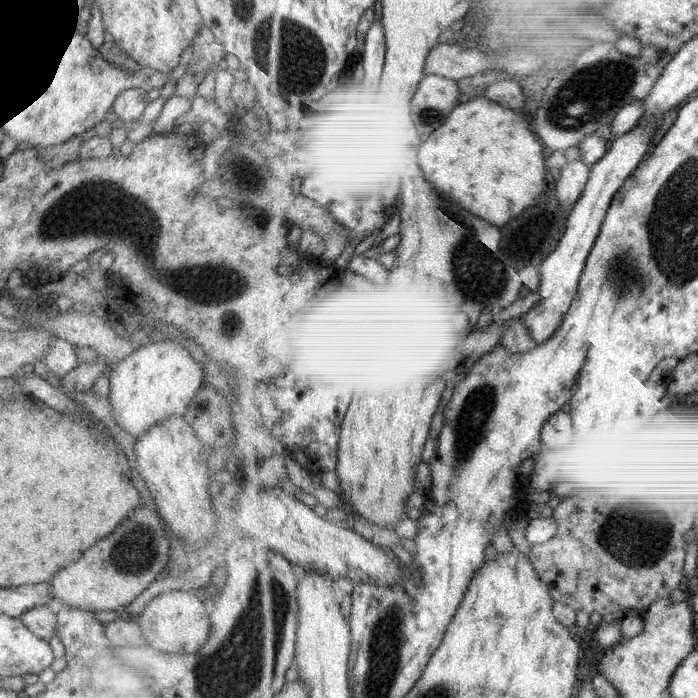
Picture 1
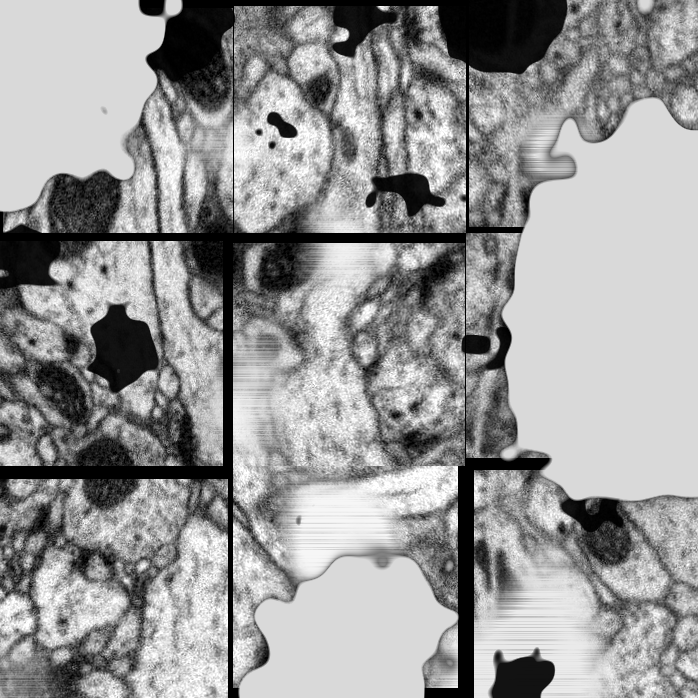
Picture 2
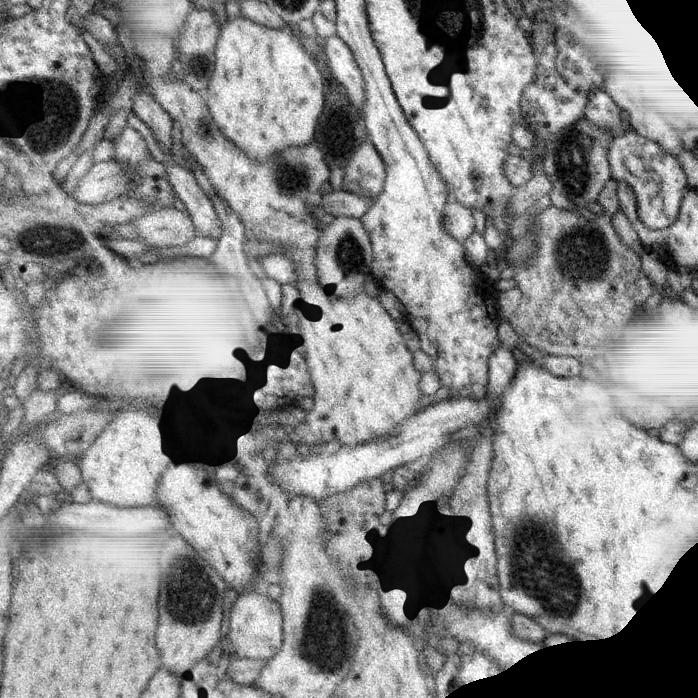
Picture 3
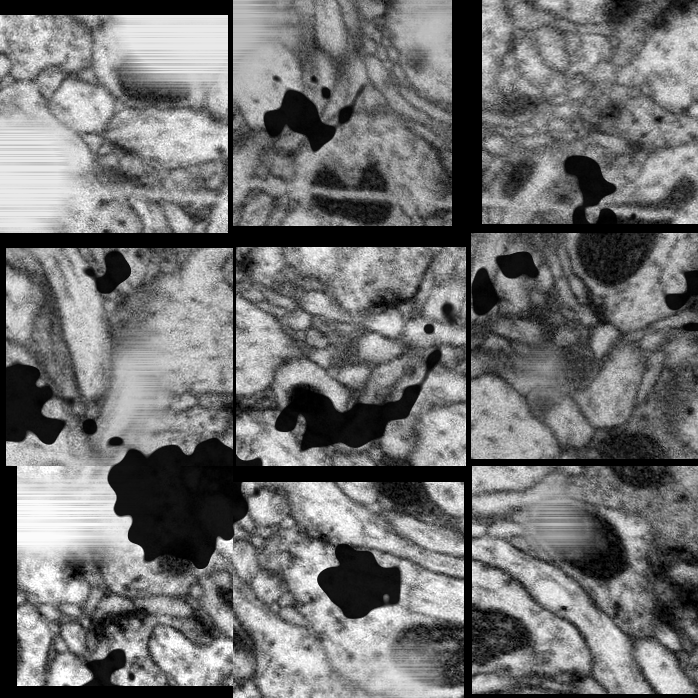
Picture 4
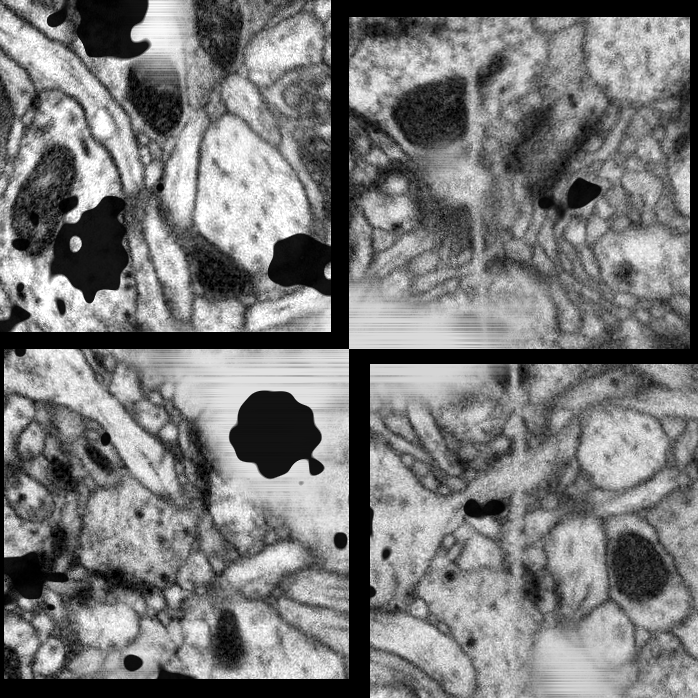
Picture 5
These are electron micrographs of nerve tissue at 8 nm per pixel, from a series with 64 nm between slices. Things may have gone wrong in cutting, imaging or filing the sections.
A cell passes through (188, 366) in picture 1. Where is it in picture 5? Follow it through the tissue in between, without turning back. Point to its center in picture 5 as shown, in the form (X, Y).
(620, 448)

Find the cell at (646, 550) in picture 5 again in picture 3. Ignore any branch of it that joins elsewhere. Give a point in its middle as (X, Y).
(191, 603)

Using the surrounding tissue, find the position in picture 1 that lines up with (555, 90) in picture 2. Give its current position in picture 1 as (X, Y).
(251, 130)

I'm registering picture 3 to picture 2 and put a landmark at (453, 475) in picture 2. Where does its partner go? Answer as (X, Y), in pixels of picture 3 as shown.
(287, 478)

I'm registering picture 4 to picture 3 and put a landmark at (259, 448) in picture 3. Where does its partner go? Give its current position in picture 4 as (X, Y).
(215, 215)

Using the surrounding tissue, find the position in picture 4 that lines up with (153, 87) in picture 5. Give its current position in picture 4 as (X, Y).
(586, 543)

